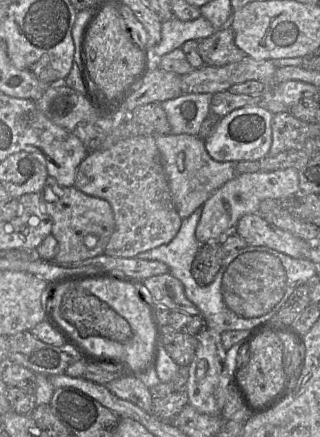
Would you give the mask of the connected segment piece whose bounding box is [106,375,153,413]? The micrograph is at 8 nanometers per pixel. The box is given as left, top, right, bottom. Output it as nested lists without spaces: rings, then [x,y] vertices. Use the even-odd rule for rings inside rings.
[[[123,375],[106,386],[120,399],[137,405],[147,413],[153,413],[153,399],[150,389],[139,378]]]

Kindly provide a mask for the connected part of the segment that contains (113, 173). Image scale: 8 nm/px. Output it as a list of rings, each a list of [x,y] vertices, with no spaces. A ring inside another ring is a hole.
[[[155,135],[136,136],[107,149],[89,151],[78,167],[74,187],[89,196],[106,200],[112,208],[115,230],[104,252],[107,256],[134,258],[141,252],[168,244],[181,227],[183,219],[174,206]]]

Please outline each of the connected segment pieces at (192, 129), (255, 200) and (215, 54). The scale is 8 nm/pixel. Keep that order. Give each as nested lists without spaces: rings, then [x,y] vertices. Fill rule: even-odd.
[[[188,93],[161,102],[171,134],[199,135],[201,125],[210,113],[212,94]]]
[[[295,168],[239,174],[215,191],[202,205],[202,214],[195,230],[195,236],[200,244],[221,240],[227,233],[234,232],[241,217],[258,213],[259,205],[264,199],[282,201],[298,193],[300,193],[299,170]]]
[[[230,27],[216,30],[210,37],[198,41],[198,52],[209,66],[224,66],[240,61],[246,54],[236,46]]]

